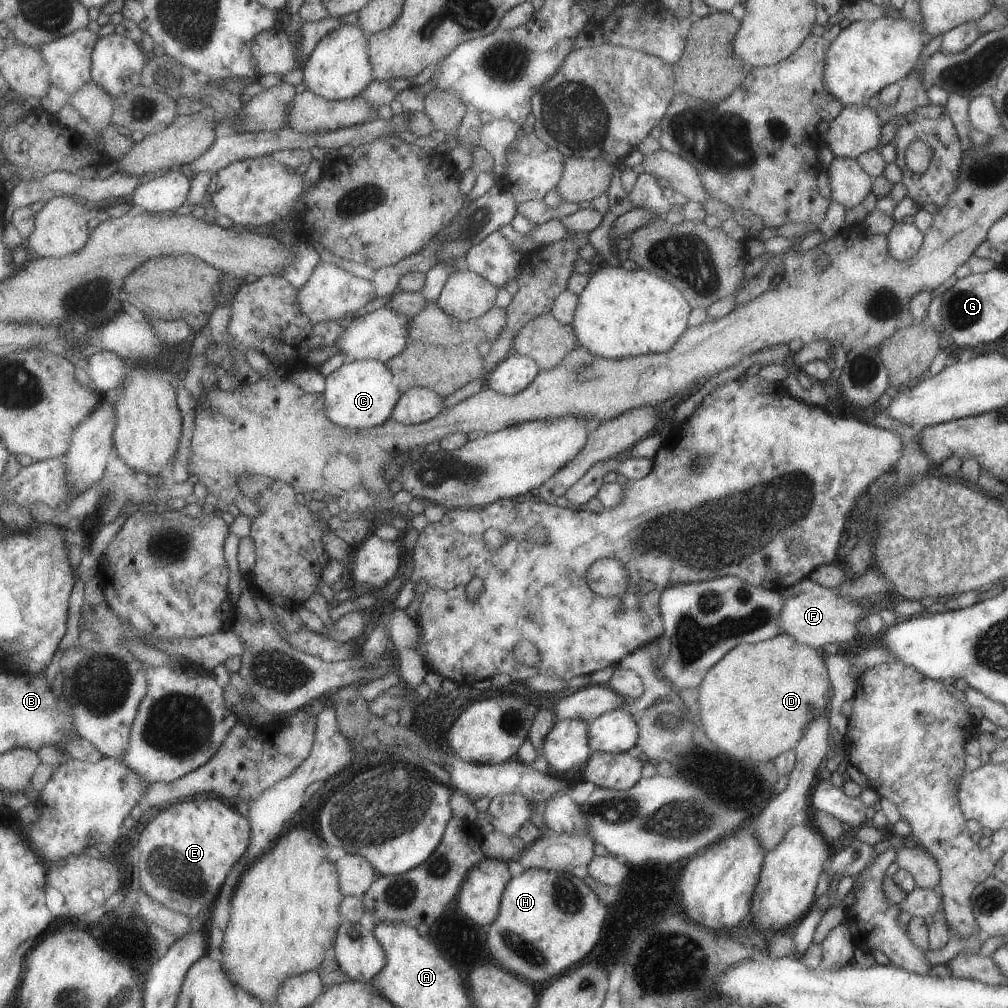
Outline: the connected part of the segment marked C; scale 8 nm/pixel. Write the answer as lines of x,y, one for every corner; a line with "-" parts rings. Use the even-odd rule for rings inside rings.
375,359
348,360
325,378
326,411
338,425
354,429
370,429
392,418
403,390
393,371

